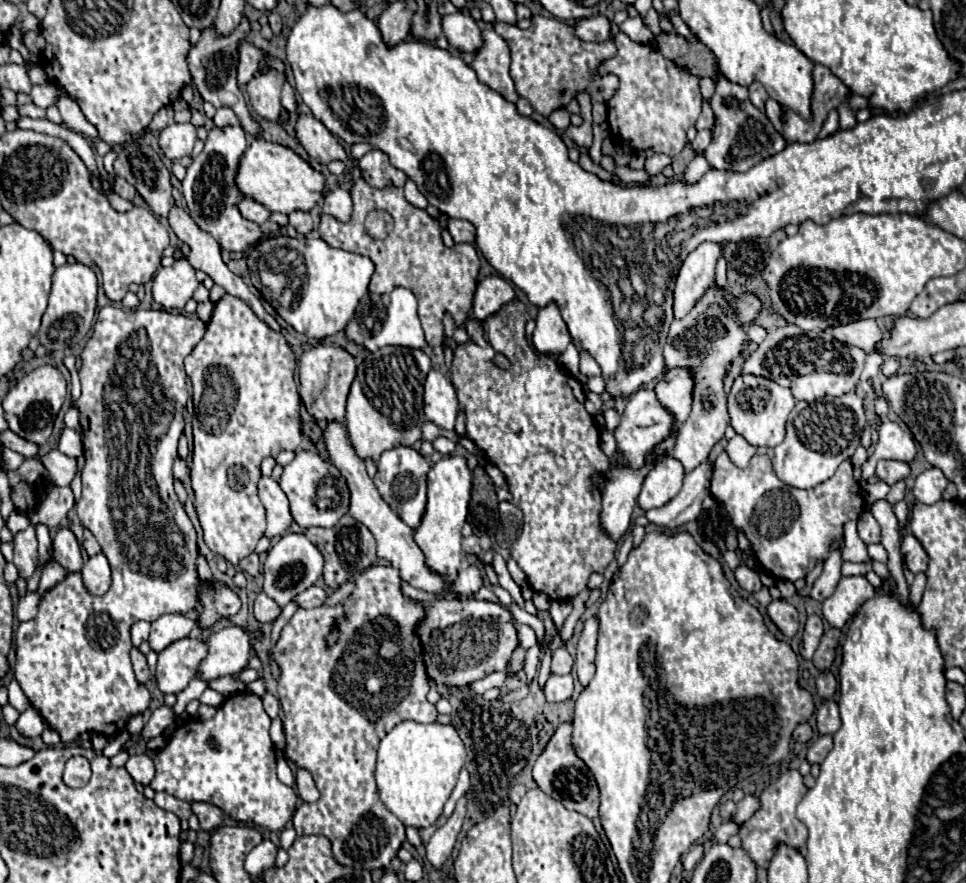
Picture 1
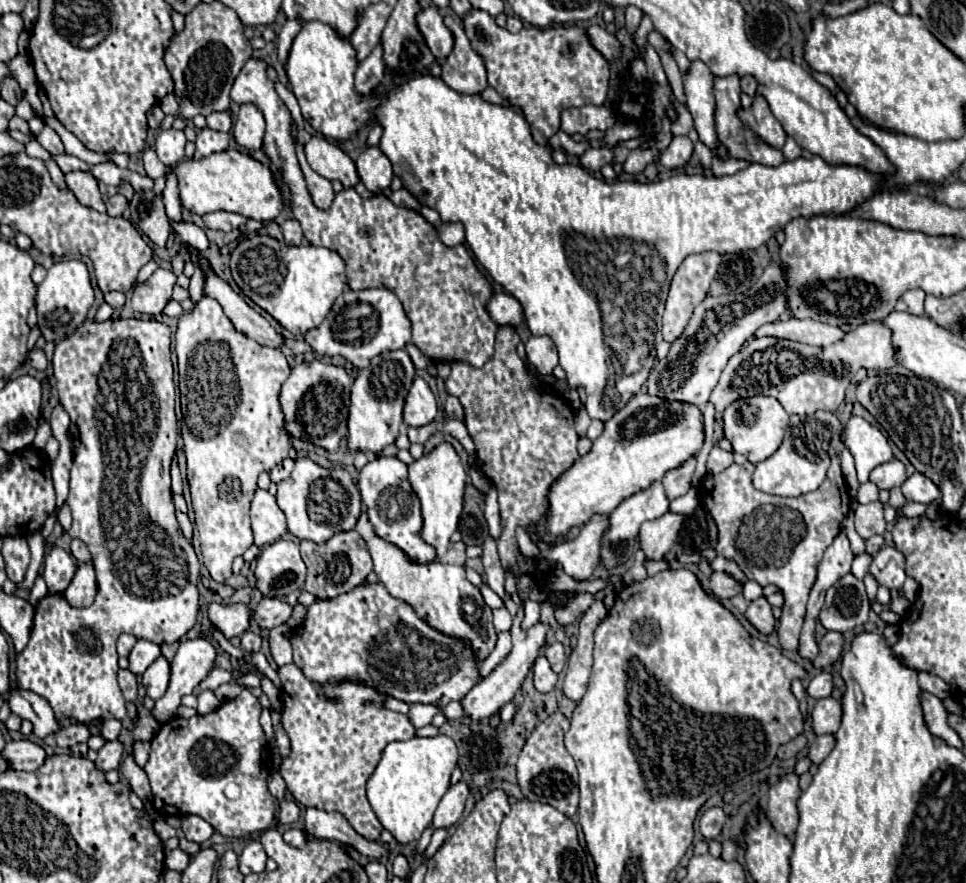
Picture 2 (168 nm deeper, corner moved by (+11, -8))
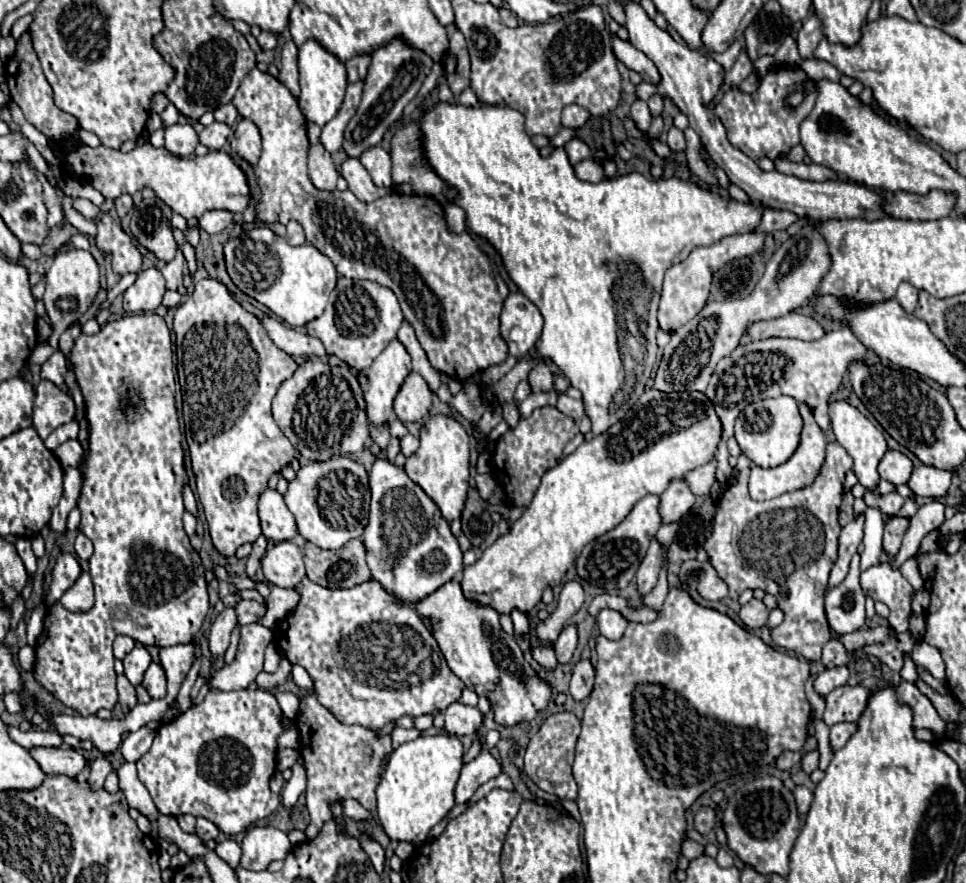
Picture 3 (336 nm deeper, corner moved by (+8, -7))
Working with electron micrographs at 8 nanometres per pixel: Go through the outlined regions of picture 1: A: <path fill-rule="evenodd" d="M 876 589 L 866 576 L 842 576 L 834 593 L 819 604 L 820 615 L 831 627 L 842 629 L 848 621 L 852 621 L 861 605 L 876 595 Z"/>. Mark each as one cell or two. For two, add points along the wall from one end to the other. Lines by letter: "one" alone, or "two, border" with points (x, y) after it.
A: one

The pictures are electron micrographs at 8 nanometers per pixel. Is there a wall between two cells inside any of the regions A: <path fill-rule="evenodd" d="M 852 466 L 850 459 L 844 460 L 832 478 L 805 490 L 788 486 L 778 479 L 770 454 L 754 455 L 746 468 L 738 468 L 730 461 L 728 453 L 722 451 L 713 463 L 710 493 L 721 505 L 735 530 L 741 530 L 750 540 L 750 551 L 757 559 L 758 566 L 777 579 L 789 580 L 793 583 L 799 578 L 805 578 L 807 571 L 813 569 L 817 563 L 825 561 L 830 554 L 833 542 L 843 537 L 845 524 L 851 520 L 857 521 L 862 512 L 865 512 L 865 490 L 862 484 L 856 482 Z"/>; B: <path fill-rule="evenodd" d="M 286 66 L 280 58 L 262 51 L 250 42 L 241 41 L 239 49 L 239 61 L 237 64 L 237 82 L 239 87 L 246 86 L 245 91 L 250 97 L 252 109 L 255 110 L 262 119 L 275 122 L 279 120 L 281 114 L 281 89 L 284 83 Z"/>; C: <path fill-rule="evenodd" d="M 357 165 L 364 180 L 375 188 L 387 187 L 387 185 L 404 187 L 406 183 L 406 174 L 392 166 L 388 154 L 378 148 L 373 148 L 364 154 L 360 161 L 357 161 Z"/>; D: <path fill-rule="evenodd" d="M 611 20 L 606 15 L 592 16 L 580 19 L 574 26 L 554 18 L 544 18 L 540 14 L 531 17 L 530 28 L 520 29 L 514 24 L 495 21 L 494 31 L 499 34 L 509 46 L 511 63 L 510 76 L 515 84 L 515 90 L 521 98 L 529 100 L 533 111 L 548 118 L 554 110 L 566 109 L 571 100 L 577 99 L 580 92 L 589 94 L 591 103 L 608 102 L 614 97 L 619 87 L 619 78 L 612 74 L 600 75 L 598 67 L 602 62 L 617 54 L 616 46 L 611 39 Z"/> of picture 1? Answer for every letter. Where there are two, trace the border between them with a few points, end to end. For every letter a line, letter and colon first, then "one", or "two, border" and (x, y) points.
A: one
B: two, border (283, 73), (277, 69), (269, 69), (264, 73), (256, 75), (245, 85)
C: one
D: two, border (573, 26), (573, 32), (583, 40), (600, 42), (610, 39)

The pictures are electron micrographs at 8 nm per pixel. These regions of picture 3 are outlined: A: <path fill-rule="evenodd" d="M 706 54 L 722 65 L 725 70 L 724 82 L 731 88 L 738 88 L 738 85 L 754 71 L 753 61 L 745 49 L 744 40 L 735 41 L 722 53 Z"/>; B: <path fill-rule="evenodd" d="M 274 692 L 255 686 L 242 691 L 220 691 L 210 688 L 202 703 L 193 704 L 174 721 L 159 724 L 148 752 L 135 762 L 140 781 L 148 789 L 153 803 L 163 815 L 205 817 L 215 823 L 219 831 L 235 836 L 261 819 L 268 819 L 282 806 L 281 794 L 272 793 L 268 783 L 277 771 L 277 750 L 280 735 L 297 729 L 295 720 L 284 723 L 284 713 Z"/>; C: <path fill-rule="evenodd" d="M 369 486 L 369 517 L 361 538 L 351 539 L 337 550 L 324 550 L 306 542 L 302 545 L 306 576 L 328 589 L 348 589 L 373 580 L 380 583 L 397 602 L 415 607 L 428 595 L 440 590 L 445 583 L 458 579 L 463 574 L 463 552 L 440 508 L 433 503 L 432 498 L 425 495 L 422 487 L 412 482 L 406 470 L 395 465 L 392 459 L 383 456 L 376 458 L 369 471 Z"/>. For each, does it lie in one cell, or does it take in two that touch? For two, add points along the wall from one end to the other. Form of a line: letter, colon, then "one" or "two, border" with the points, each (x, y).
A: two, border (744, 48), (740, 51), (733, 64), (725, 71)
B: one
C: two, border (361, 538), (365, 549), (365, 563), (370, 572), (371, 579)

